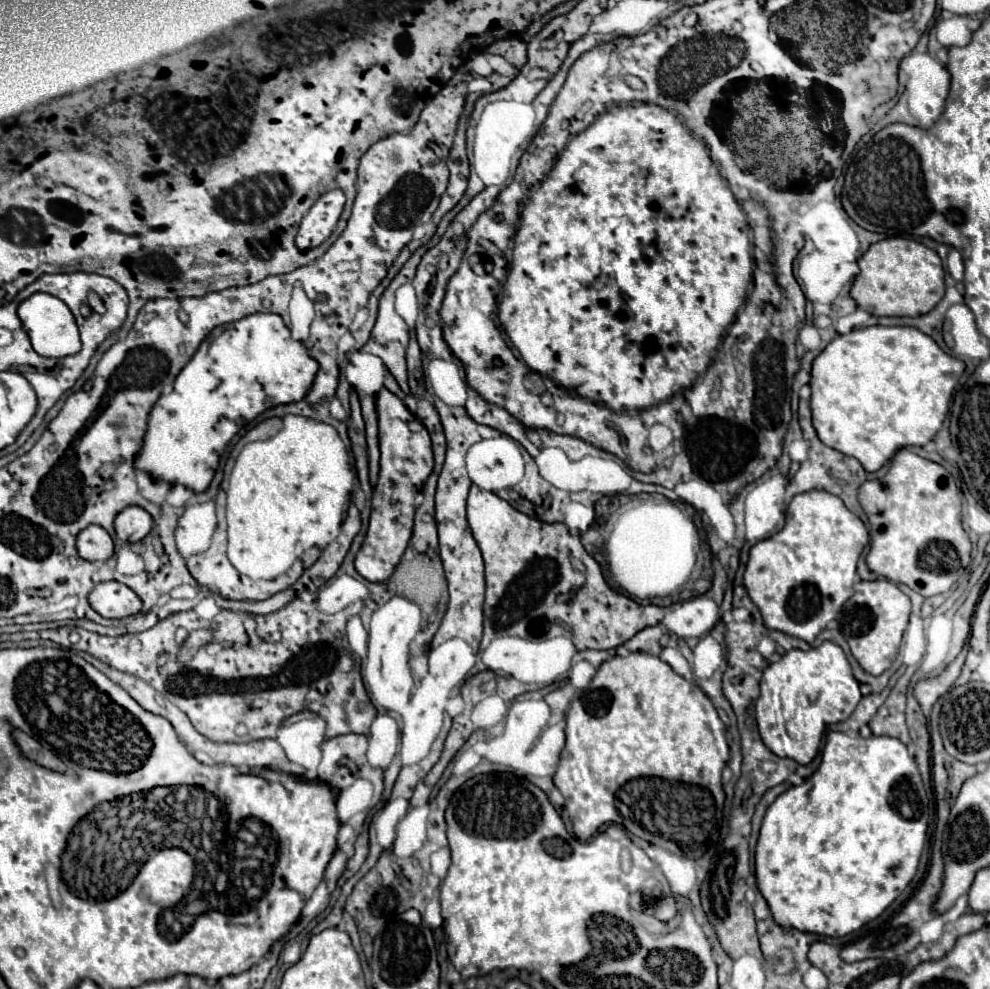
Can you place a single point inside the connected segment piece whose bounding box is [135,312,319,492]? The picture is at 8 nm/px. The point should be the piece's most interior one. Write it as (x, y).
(242, 368)

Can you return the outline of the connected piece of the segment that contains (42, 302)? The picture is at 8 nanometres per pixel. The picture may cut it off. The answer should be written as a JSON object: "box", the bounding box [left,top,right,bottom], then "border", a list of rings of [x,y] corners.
{"box":[17,294,81,358],"border":[[[33,294],[31,298],[23,300],[17,308],[17,314],[23,322],[25,332],[31,338],[31,344],[35,350],[39,350],[43,354],[43,350],[51,356],[51,358],[63,358],[69,354],[77,354],[81,348],[81,340],[79,340],[79,330],[75,324],[75,318],[71,314],[71,310],[67,308],[65,302],[61,302],[59,298],[51,296],[51,294]]]}

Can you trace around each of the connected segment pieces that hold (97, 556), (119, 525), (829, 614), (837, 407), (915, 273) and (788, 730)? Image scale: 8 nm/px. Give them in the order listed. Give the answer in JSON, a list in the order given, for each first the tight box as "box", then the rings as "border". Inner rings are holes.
[{"box":[77,524,115,562],"border":[[[93,524],[79,532],[77,550],[79,556],[89,562],[105,562],[115,554],[115,544],[105,528]]]},{"box":[115,506,153,542],"border":[[[127,506],[115,518],[117,538],[123,542],[139,542],[143,540],[153,526],[153,518],[141,506]]]},{"box":[745,490,869,644],"border":[[[811,490],[797,494],[791,504],[787,506],[787,520],[783,530],[773,534],[767,540],[757,542],[749,550],[749,562],[745,568],[745,588],[753,604],[761,610],[763,622],[769,630],[779,630],[783,634],[801,638],[809,644],[817,638],[825,626],[835,620],[841,606],[855,594],[853,580],[855,580],[855,566],[869,542],[869,532],[865,524],[843,506],[841,498],[827,494],[825,490]]]},{"box":[811,326,965,472],"border":[[[869,326],[835,336],[813,360],[811,370],[811,412],[819,440],[829,448],[853,456],[867,472],[877,472],[897,450],[905,446],[925,446],[939,432],[955,384],[965,364],[945,354],[933,338],[911,326]]]},{"box":[851,238,945,316],"border":[[[911,238],[875,242],[861,258],[861,272],[851,286],[851,298],[875,316],[921,316],[937,306],[945,294],[945,272],[935,250]]]},{"box":[755,642,862,764],"border":[[[823,642],[821,646],[811,648],[807,652],[789,650],[787,654],[781,656],[779,662],[769,664],[763,672],[761,692],[759,692],[759,698],[757,698],[757,704],[755,704],[759,734],[765,742],[765,746],[773,754],[777,754],[779,758],[791,758],[799,764],[809,764],[815,758],[815,754],[819,752],[819,742],[825,734],[825,726],[837,724],[843,718],[847,718],[856,709],[862,697],[860,683],[855,680],[847,658],[845,658],[843,650],[837,644]],[[779,696],[781,696],[781,702],[783,702],[785,696],[791,696],[791,698],[785,698],[785,702],[787,700],[791,700],[791,702],[787,702],[785,706],[783,704],[779,706]]]}]

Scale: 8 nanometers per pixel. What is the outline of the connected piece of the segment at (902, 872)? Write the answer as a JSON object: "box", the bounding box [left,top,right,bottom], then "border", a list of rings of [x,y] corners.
{"box":[755,732,929,936],"border":[[[829,732],[827,734],[819,768],[801,786],[793,786],[793,788],[785,790],[781,796],[777,796],[777,800],[767,808],[767,814],[765,814],[763,826],[761,826],[761,834],[759,834],[759,842],[757,842],[757,850],[755,850],[755,876],[757,876],[757,886],[759,886],[761,894],[765,896],[767,904],[773,912],[773,918],[779,926],[807,930],[807,932],[815,932],[821,936],[845,936],[853,930],[859,930],[869,920],[877,918],[905,890],[905,886],[911,882],[911,878],[917,872],[921,850],[927,843],[929,818],[925,806],[919,806],[919,816],[907,818],[899,812],[897,806],[889,804],[889,790],[901,778],[907,778],[911,782],[921,782],[921,776],[919,776],[913,756],[909,756],[907,746],[903,742],[899,742],[897,738],[891,738],[891,736],[849,738],[845,732]]]}

